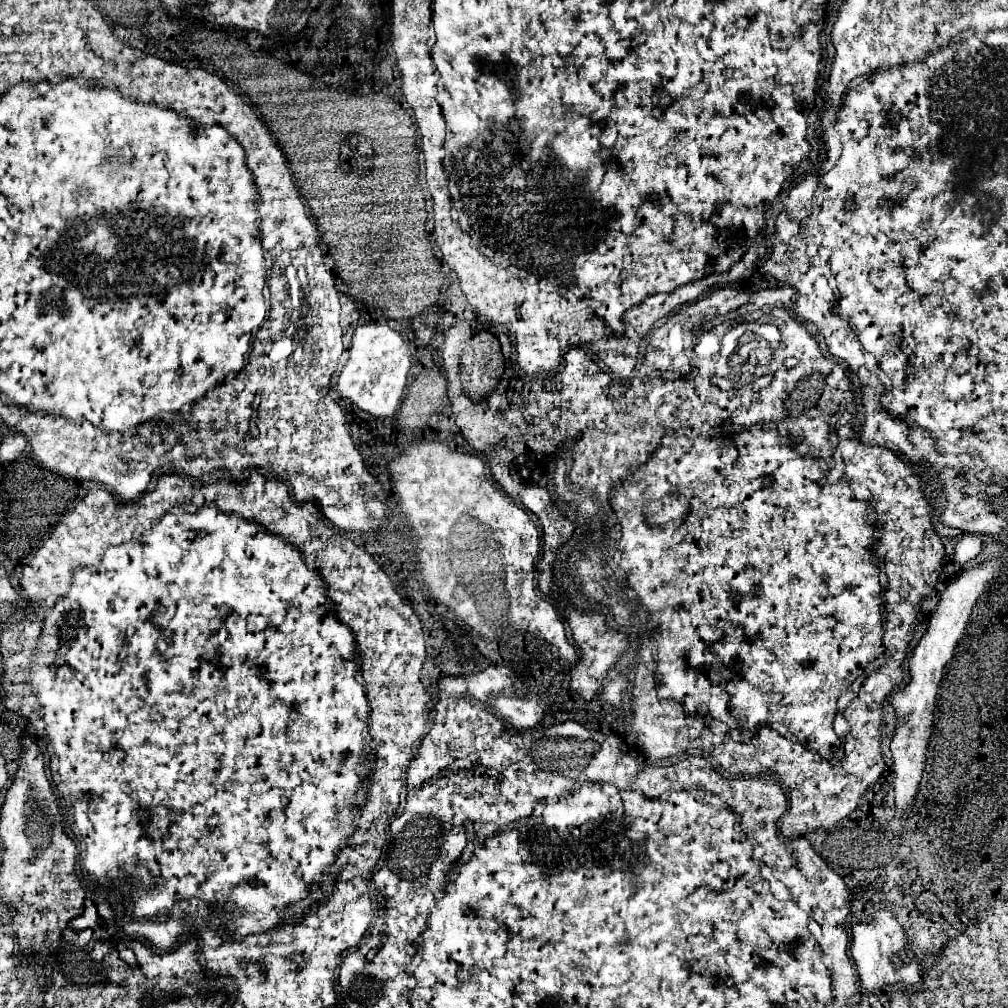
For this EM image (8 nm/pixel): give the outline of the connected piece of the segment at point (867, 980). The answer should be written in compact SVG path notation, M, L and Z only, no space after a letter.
M877 910L873 914L871 922L853 926L851 954L857 964L861 986L867 992L881 994L887 990L895 990L895 988L887 988L887 986L901 986L901 990L903 990L903 988L911 988L913 984L919 982L919 970L917 970L915 956L905 946L907 946L905 930L901 928L901 924L895 920L895 916L889 910Z

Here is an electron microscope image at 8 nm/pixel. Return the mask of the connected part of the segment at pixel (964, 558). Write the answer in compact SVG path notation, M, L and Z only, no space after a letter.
M965 534L959 544L955 546L955 560L957 564L965 564L973 560L981 552L981 540L975 534Z

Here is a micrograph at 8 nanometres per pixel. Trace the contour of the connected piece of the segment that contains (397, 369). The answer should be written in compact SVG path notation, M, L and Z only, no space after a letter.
M357 328L353 334L353 346L349 350L349 360L335 390L341 398L349 398L361 410L373 416L391 416L403 400L409 366L409 344L399 332L391 328Z

